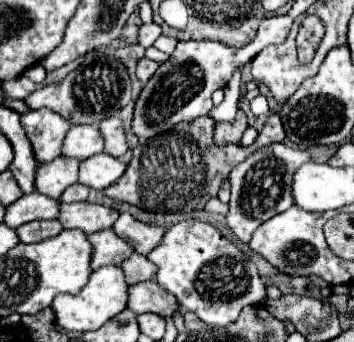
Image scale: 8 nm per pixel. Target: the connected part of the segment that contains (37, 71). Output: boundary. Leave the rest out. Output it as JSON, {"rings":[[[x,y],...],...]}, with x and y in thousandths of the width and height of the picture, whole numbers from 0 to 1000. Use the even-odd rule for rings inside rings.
{"rings":[[[102,187],[99,193],[88,193],[88,199],[71,205],[62,219],[99,243],[116,243],[130,225],[130,205],[116,187]]]}

